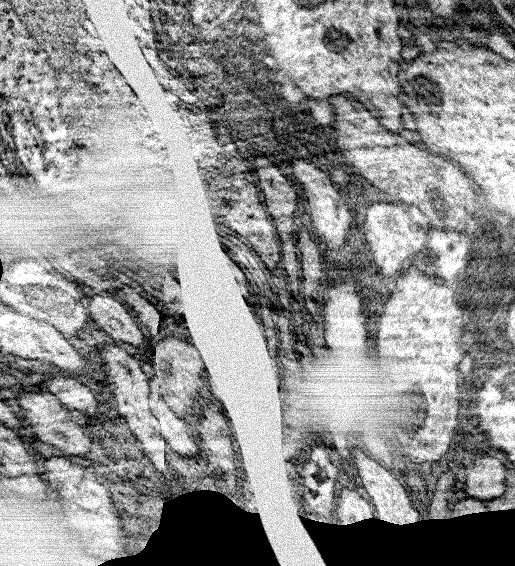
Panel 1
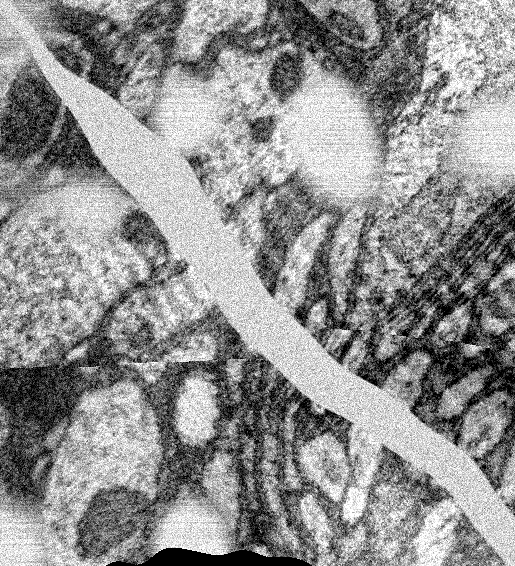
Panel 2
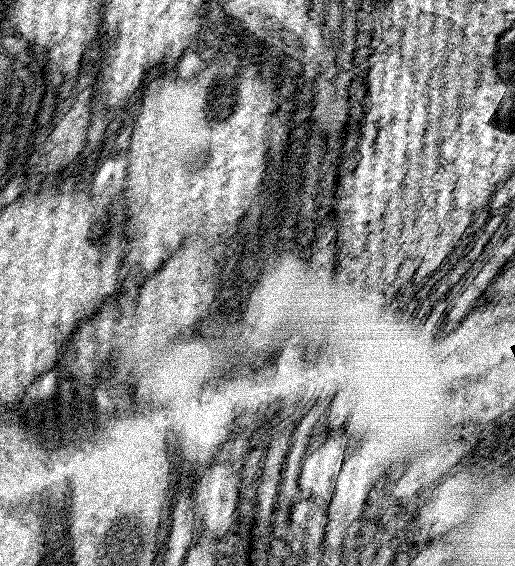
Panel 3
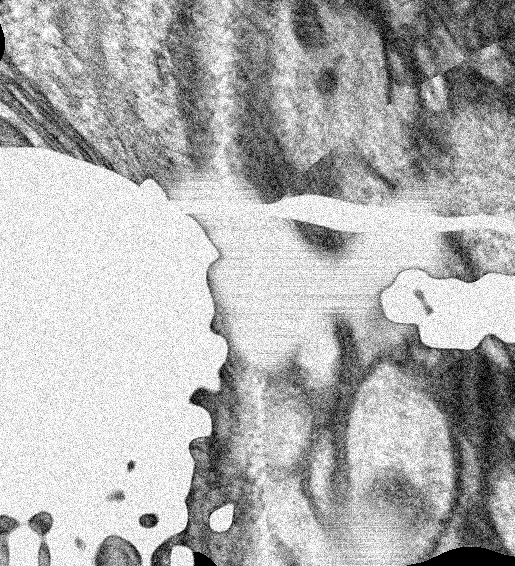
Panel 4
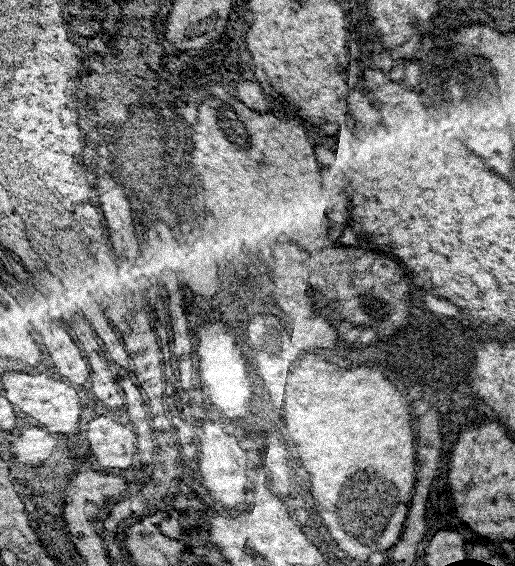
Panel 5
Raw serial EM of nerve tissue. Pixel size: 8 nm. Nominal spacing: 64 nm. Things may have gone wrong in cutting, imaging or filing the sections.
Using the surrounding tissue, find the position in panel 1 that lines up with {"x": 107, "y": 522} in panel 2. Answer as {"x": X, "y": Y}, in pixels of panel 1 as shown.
{"x": 415, "y": 423}

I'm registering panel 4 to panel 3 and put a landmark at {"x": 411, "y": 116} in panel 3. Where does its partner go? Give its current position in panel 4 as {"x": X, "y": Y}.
{"x": 118, "y": 42}

